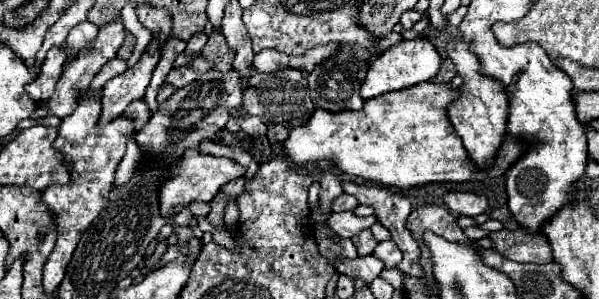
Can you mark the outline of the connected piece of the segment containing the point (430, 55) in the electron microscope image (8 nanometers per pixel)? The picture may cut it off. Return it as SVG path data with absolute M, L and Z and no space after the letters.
M402 40L396 46L390 46L384 54L380 54L368 66L366 78L360 86L360 96L364 100L370 100L370 98L376 98L386 92L404 90L404 88L416 86L420 82L428 82L438 72L440 64L442 64L442 58L430 40Z

